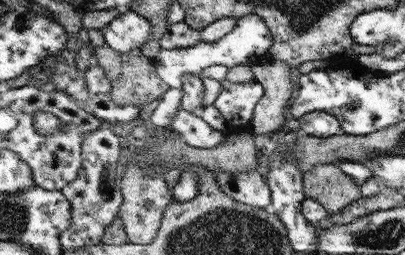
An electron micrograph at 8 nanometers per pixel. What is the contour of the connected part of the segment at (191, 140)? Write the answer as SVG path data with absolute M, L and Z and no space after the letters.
M179 108L179 112L177 112L177 115L173 118L170 130L174 130L183 134L183 139L186 143L188 143L190 146L198 148L214 148L215 146L217 146L217 144L222 144L223 142L225 142L228 135L230 135L230 130L227 134L215 130L202 119L200 113L195 114L192 112L188 112L183 108Z

